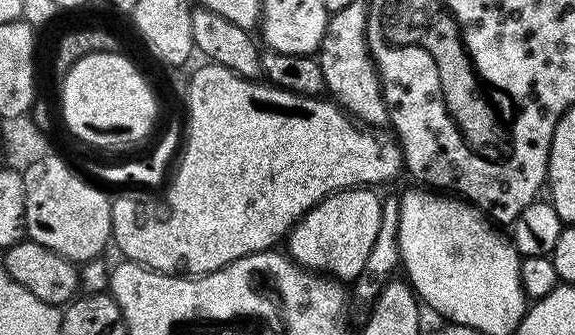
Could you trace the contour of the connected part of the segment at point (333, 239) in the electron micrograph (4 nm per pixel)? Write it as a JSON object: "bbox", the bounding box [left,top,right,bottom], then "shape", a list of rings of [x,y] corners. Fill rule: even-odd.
{"bbox":[285,187,383,281],"shape":[[[348,187],[325,197],[296,223],[285,240],[286,254],[301,267],[336,281],[353,281],[365,269],[377,229],[381,229],[383,199],[367,187]]]}

